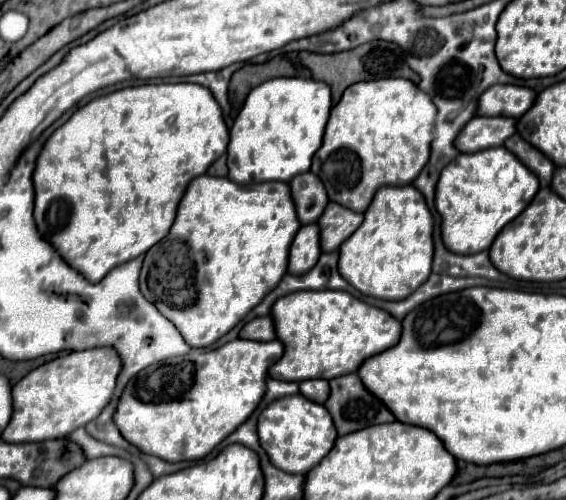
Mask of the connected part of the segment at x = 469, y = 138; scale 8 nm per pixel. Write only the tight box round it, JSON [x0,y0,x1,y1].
[455,115,517,153]

